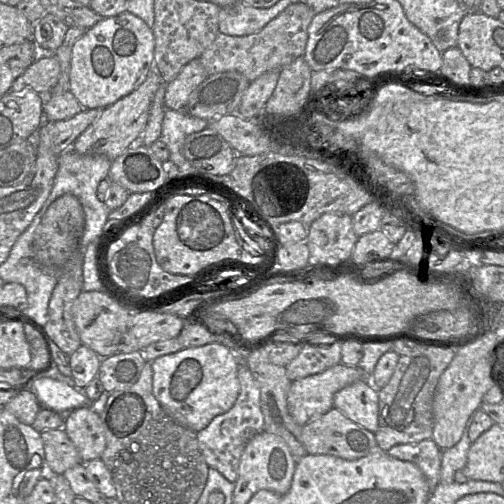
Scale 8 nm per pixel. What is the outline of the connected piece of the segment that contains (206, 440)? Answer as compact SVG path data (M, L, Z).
M245 363L238 367L239 394L234 405L225 413L217 415L207 427L197 432L200 450L209 467L215 468L228 481L234 483L238 478L238 467L242 452L249 440L264 430L264 416L260 407L260 389L257 381Z

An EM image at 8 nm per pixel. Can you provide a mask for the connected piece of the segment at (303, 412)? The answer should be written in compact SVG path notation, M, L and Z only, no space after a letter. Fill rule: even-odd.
M338 363L323 372L292 381L287 394L288 411L294 421L303 426L330 410L333 407L333 397L339 390L366 377L358 366L352 367Z

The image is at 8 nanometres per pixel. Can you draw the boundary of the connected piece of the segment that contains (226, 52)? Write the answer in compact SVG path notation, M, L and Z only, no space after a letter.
M302 2L293 3L257 33L246 36L219 33L199 60L208 75L236 71L252 82L262 74L274 69L282 69L299 56L304 55L308 40L308 27L315 14L309 5Z

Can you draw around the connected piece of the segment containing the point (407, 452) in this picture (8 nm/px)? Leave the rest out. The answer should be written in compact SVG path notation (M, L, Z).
M427 439L417 443L395 445L387 453L399 460L415 464L425 476L431 493L440 479L441 451L433 439Z

